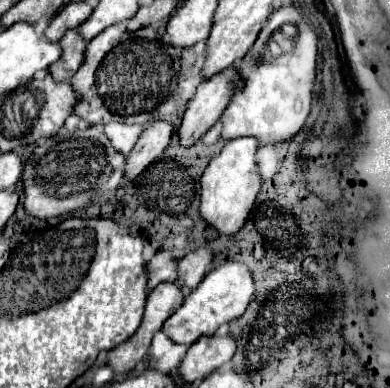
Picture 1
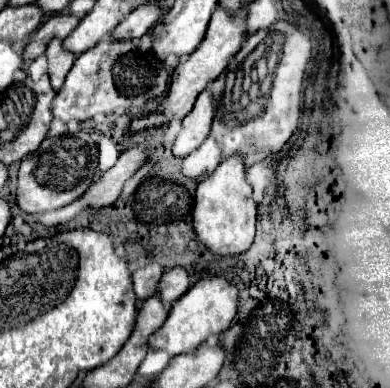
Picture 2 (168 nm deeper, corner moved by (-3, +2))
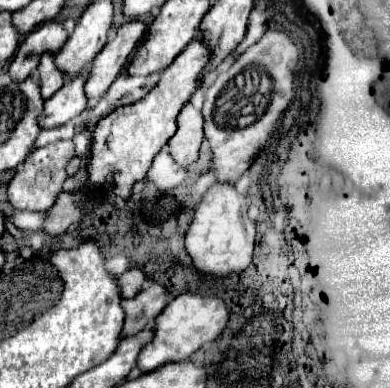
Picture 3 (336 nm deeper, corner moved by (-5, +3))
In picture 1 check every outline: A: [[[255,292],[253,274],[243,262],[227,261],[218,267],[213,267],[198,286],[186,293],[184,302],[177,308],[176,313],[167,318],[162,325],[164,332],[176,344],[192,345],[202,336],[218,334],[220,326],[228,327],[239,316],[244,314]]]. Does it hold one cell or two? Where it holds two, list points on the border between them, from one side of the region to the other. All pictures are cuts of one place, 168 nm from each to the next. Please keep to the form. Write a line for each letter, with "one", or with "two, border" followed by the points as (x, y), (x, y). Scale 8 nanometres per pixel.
A: one

